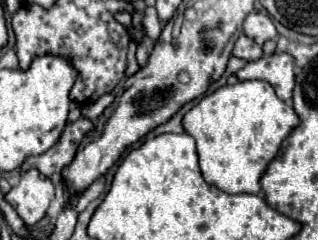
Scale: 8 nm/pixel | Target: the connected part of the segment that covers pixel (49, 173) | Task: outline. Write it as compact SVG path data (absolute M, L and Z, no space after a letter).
M80 117L78 121L66 125L60 141L56 145L52 145L46 153L36 155L36 157L28 157L22 163L22 171L28 171L30 167L36 167L40 173L44 173L56 185L56 189L64 191L64 183L62 183L60 171L62 171L64 165L72 163L82 137L88 131L92 131L92 129L94 129L94 123L88 121L86 117Z

